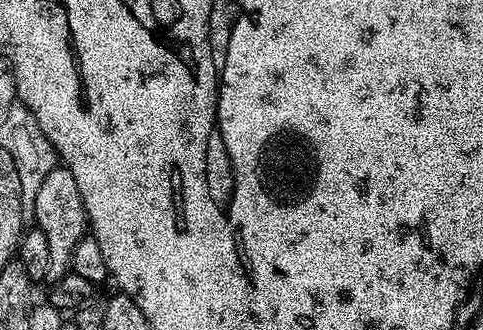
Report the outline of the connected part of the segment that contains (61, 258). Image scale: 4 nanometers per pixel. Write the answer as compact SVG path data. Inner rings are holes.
M58 165L47 173L43 185L39 185L39 193L35 193L35 209L32 222L41 230L43 237L47 237L48 264L45 279L50 284L58 283L64 275L70 274L73 269L75 245L89 231L89 218L83 205L83 197L79 197L79 184L71 169Z

